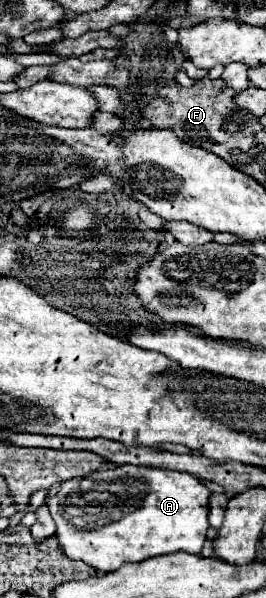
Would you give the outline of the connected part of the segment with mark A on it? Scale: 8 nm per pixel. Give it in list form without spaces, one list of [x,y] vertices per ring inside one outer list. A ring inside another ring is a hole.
[[[117,465],[111,469],[101,469],[83,479],[65,481],[47,499],[47,505],[57,523],[59,545],[63,547],[67,557],[85,561],[101,573],[111,573],[125,563],[139,563],[165,553],[201,553],[209,529],[209,497],[211,491],[189,473],[137,465]]]

